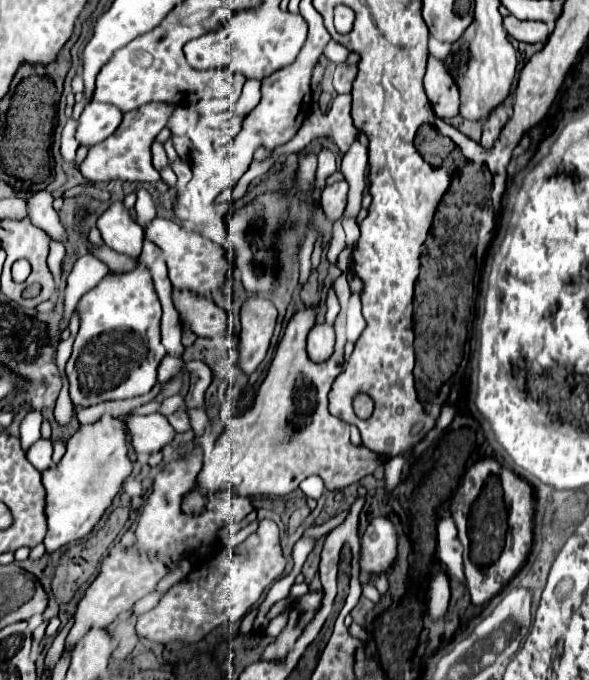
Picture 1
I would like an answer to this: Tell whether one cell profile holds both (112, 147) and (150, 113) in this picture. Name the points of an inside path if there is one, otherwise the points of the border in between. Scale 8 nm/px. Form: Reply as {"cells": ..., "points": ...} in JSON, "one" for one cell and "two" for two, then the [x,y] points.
{"cells":"one","points":[[134,134]]}

